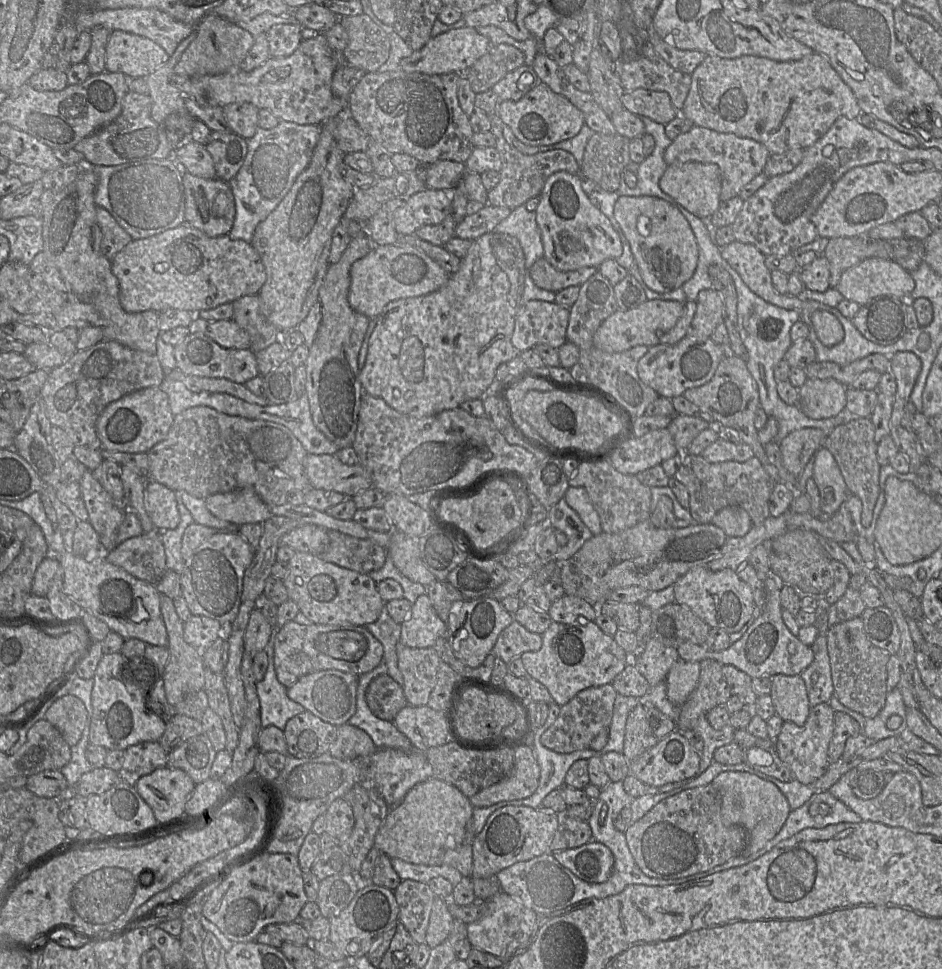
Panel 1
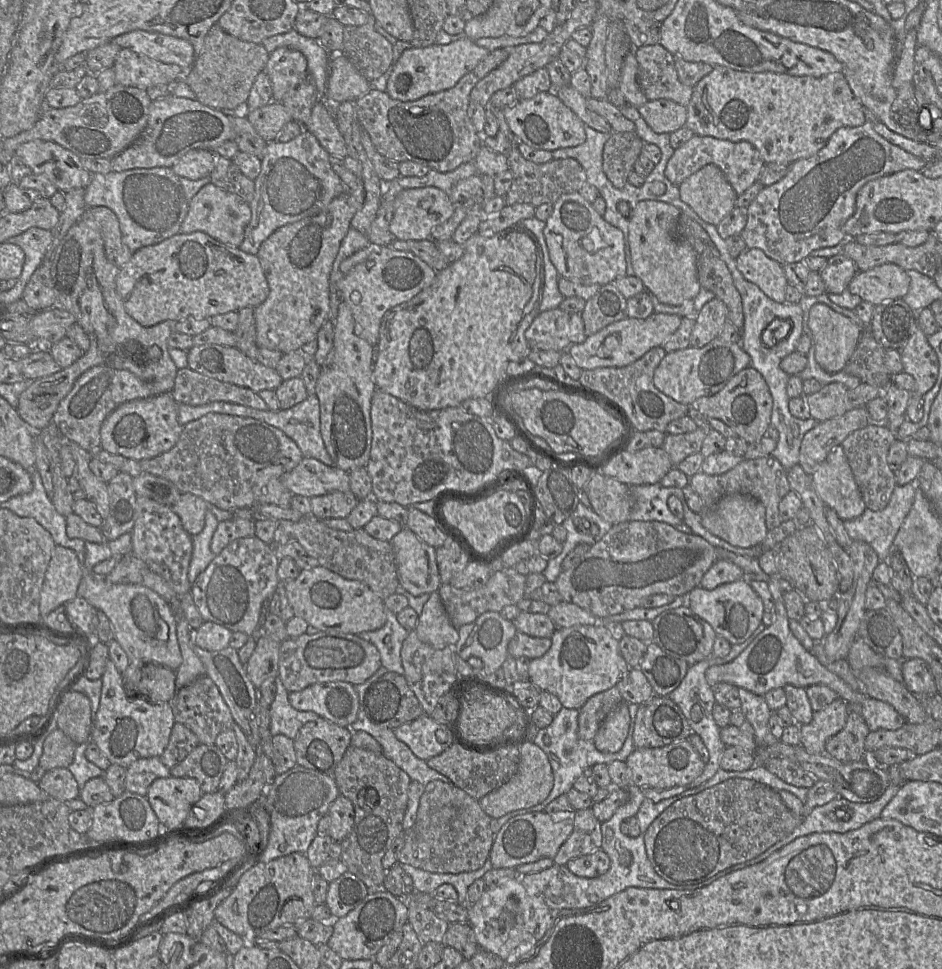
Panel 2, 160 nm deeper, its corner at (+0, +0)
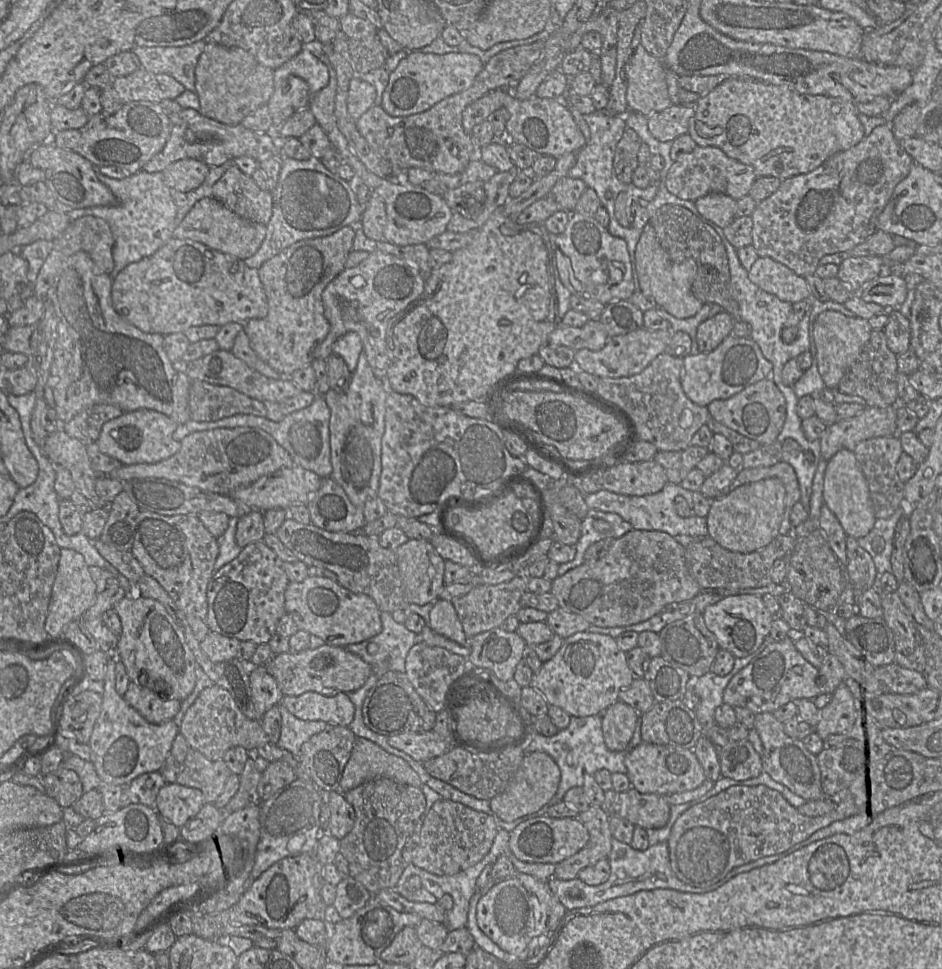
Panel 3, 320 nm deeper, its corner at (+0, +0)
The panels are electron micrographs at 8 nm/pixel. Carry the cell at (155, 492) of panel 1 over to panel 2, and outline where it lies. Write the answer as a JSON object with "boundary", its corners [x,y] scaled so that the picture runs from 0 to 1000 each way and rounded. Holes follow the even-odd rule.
{"boundary":[[[193,509],[189,517],[182,522],[194,545],[203,552],[211,551],[218,543],[221,518],[202,509]]]}

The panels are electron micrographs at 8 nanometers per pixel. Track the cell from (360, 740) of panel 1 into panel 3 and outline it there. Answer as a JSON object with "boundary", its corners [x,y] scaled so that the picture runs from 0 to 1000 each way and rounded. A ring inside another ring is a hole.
{"boundary":[[[399,803],[368,816],[365,818],[365,822],[375,832],[378,840],[376,853],[360,867],[361,879],[370,891],[370,903],[385,912],[394,923],[398,923],[404,917],[419,917],[431,894],[427,877],[452,836],[452,824],[447,813],[421,808],[413,803]]]}

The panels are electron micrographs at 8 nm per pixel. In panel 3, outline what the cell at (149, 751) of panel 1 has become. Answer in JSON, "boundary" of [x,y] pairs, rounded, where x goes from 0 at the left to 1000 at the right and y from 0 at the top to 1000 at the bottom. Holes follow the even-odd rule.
{"boundary":[[[169,796],[153,798],[131,811],[127,833],[138,830],[152,830],[163,833],[169,815],[175,810]]]}

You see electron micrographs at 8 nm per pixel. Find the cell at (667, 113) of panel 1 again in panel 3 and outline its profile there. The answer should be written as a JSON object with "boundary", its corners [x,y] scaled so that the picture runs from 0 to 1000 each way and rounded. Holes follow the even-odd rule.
{"boundary":[[[712,108],[688,121],[690,137],[700,146],[714,146],[731,135],[732,123],[738,119],[736,108]]]}

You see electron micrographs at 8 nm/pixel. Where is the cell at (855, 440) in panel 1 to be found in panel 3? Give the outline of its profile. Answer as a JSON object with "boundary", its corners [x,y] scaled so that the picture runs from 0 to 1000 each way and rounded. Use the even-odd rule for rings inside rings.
{"boundary":[[[954,448],[931,451],[913,456],[906,467],[920,495],[930,536],[944,536],[960,515],[960,501],[951,486],[951,479],[959,467]]]}

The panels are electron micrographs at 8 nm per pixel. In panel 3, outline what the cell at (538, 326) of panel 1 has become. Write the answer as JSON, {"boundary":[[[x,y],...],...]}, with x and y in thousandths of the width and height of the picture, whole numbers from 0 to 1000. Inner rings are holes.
{"boundary":[[[625,330],[618,337],[601,336],[594,332],[582,347],[584,357],[601,357],[609,362],[619,359],[636,362],[644,351],[644,342],[636,330]]]}

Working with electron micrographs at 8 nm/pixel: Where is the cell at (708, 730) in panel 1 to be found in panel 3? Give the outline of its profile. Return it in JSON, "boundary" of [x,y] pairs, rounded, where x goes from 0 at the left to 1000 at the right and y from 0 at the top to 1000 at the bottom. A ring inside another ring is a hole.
{"boundary":[[[798,676],[781,678],[778,690],[770,698],[753,692],[746,698],[732,699],[730,702],[724,723],[738,735],[747,760],[752,760],[752,754],[760,747],[759,733],[769,725],[768,715],[774,703],[793,687],[798,679]]]}

